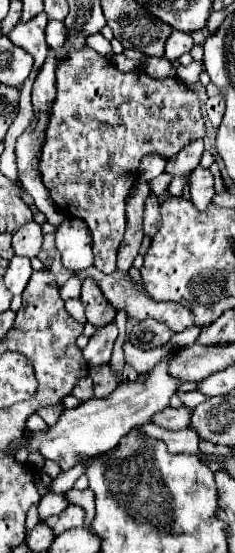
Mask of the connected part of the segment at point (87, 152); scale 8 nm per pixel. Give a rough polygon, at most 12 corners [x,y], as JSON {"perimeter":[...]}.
{"perimeter":[[56,71],[40,173],[116,271],[140,159],[204,137],[178,79]]}

